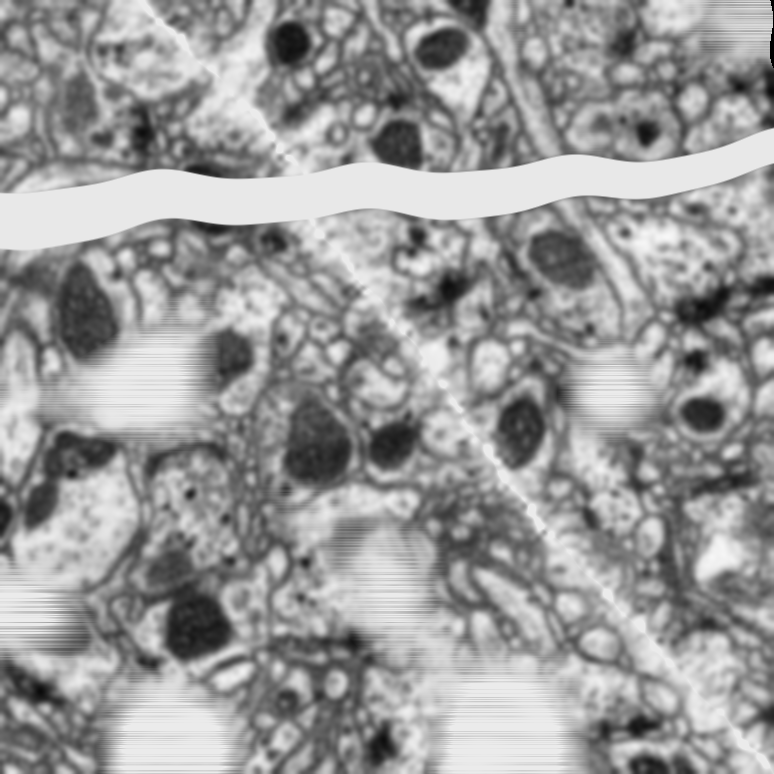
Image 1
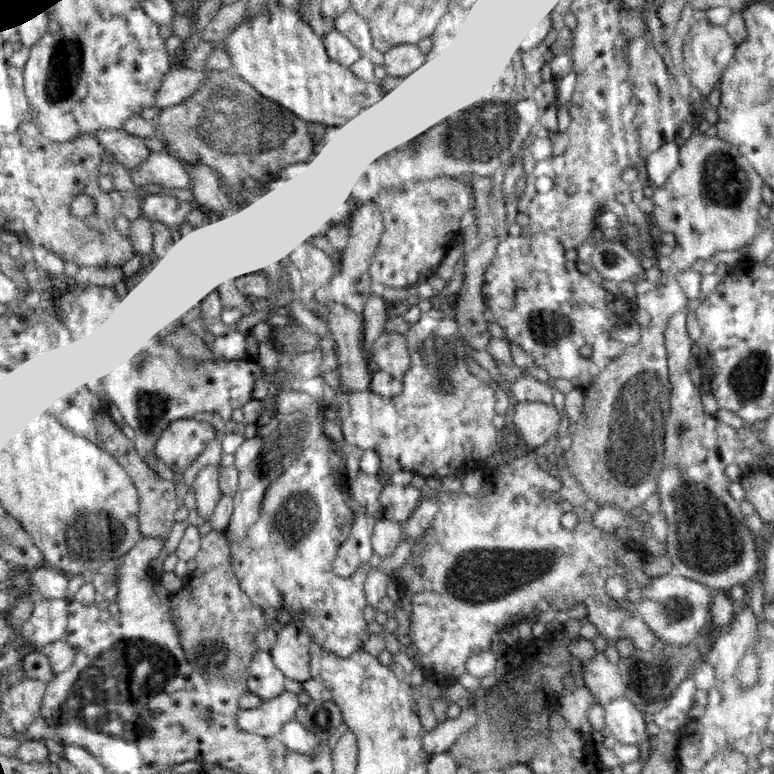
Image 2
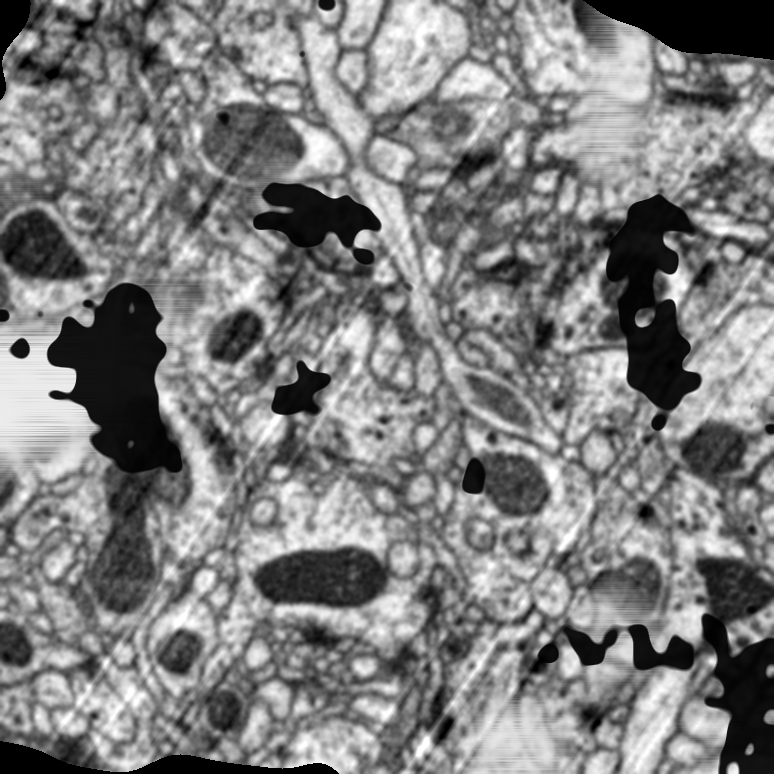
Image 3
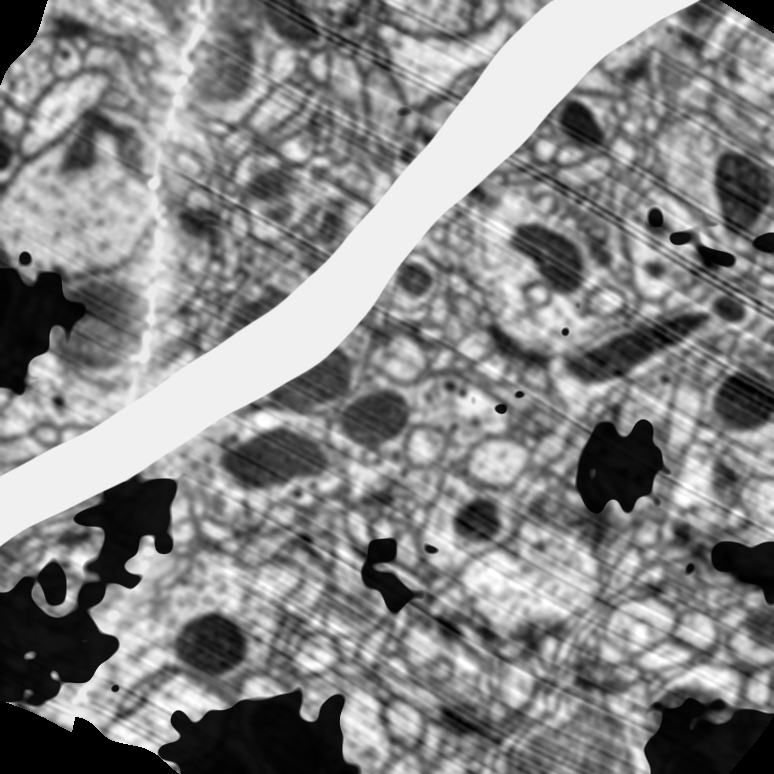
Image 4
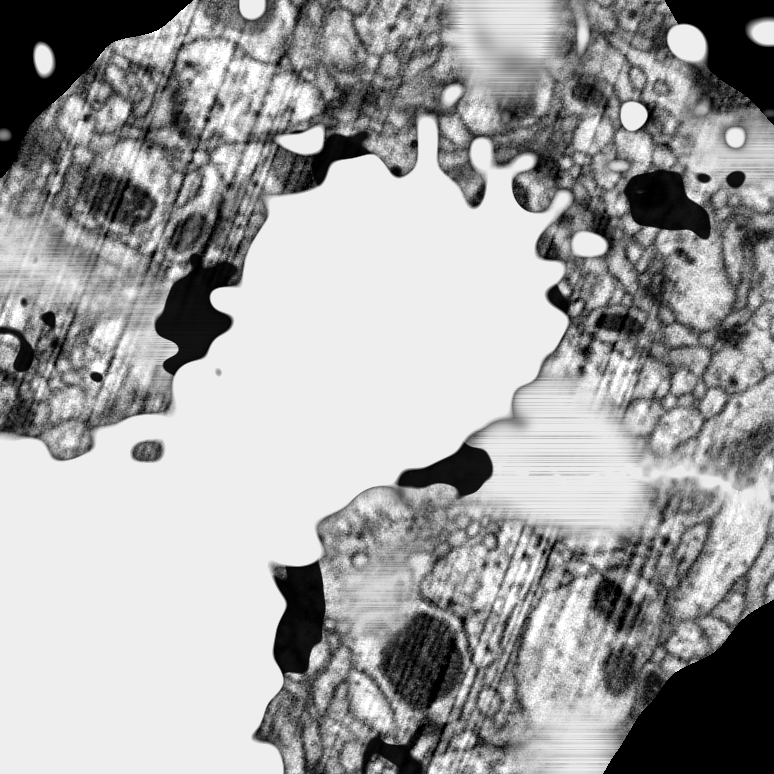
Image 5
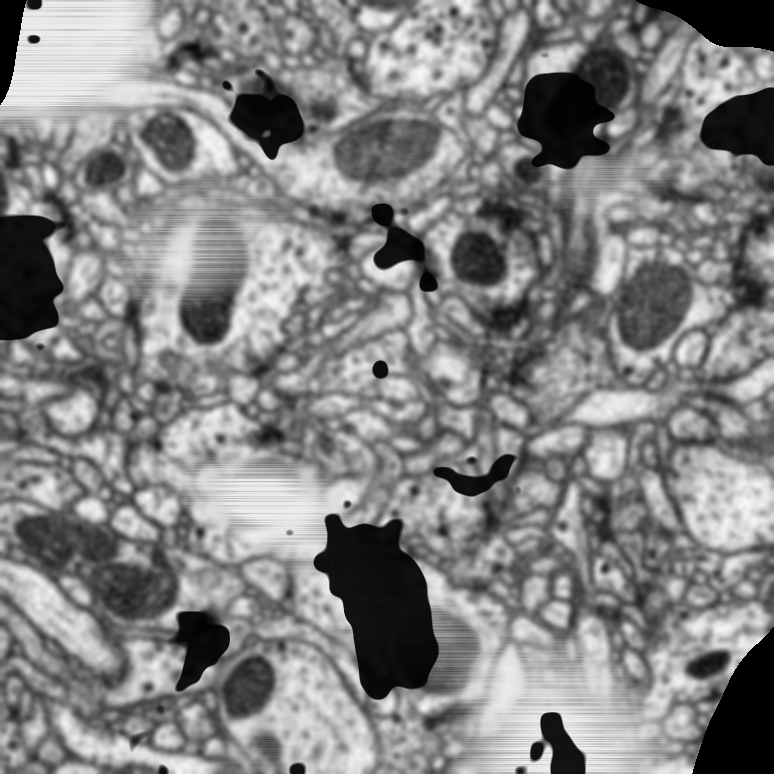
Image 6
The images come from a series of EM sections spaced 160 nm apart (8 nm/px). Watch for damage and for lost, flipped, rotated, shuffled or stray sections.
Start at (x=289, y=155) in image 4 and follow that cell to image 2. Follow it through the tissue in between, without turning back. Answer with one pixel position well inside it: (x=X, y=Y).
(x=290, y=654)

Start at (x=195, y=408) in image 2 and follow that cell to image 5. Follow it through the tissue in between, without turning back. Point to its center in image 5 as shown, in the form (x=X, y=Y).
(x=416, y=652)

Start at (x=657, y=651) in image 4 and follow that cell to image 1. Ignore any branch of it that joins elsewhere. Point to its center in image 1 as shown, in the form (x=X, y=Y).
(x=771, y=396)

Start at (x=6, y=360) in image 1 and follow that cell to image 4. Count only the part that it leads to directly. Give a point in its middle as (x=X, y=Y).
(x=51, y=117)

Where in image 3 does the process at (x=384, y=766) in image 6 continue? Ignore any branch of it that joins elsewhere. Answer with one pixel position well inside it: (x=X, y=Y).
(x=719, y=290)

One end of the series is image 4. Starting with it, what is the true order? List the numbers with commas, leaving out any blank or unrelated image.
4, 1, 5, 6, 3, 2

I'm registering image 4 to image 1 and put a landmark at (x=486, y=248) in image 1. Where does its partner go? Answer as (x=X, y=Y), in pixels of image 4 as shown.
(x=594, y=367)

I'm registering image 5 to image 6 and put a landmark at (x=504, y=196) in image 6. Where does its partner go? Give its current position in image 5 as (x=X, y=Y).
(x=218, y=251)

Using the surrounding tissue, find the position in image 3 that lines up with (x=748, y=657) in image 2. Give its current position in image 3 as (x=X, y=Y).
(x=111, y=706)

